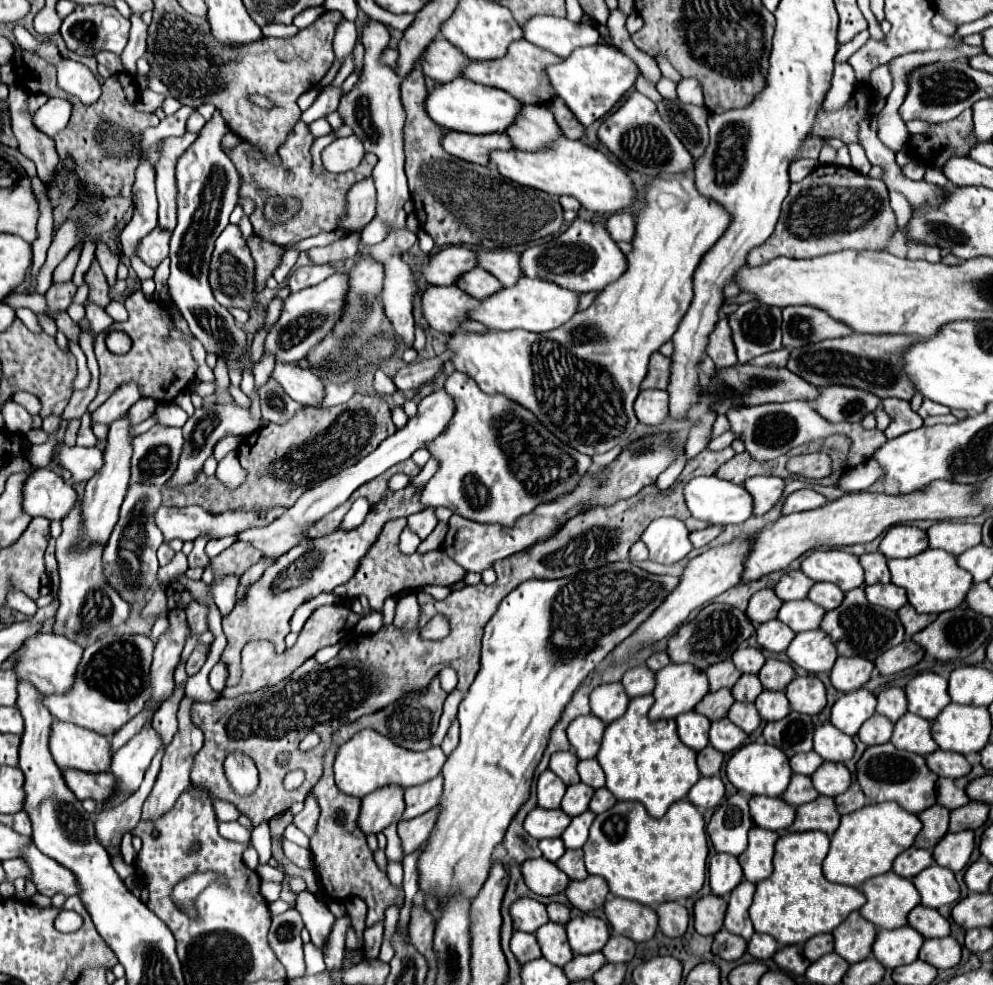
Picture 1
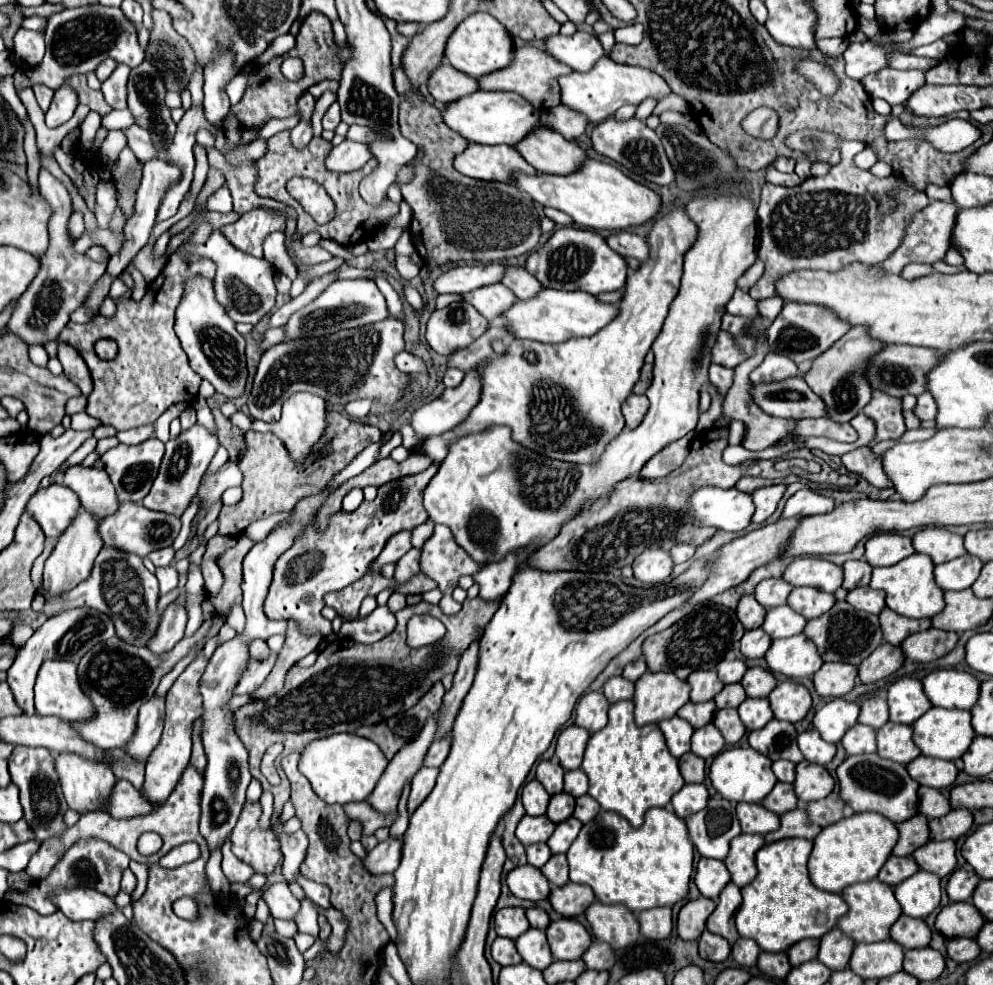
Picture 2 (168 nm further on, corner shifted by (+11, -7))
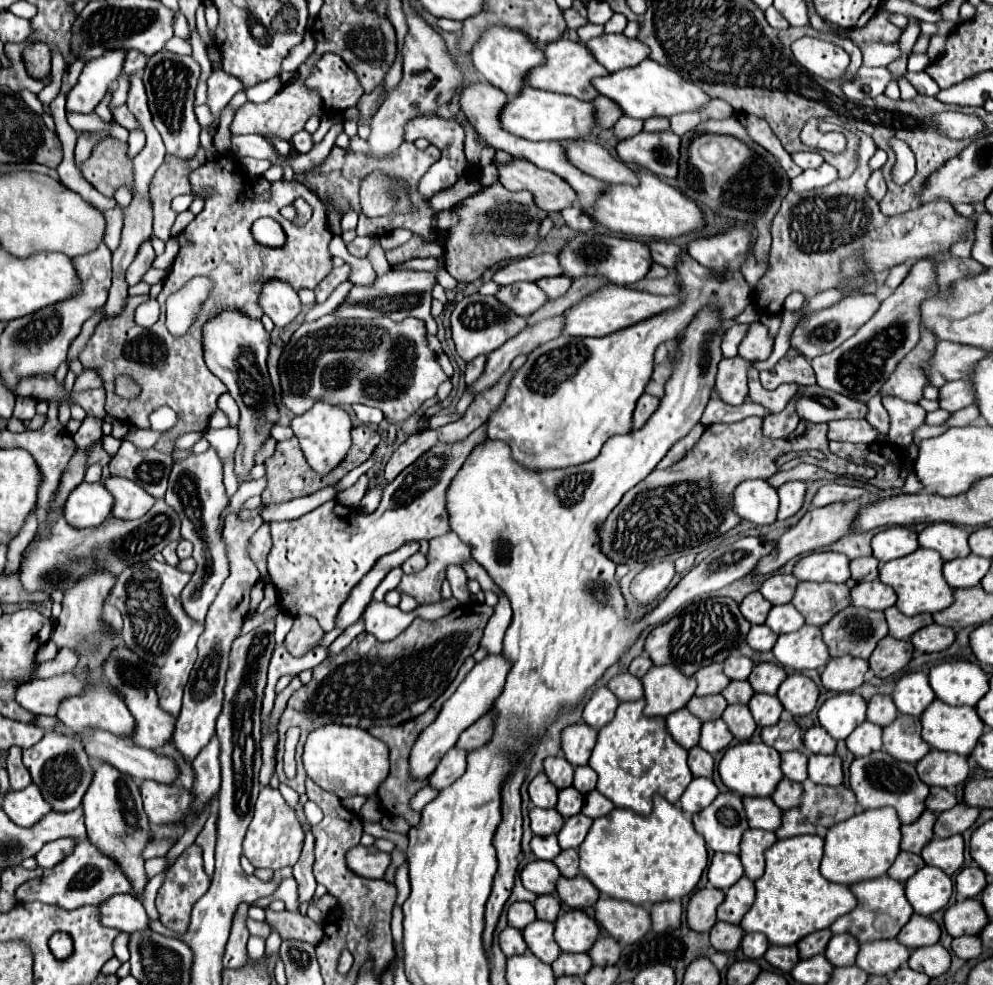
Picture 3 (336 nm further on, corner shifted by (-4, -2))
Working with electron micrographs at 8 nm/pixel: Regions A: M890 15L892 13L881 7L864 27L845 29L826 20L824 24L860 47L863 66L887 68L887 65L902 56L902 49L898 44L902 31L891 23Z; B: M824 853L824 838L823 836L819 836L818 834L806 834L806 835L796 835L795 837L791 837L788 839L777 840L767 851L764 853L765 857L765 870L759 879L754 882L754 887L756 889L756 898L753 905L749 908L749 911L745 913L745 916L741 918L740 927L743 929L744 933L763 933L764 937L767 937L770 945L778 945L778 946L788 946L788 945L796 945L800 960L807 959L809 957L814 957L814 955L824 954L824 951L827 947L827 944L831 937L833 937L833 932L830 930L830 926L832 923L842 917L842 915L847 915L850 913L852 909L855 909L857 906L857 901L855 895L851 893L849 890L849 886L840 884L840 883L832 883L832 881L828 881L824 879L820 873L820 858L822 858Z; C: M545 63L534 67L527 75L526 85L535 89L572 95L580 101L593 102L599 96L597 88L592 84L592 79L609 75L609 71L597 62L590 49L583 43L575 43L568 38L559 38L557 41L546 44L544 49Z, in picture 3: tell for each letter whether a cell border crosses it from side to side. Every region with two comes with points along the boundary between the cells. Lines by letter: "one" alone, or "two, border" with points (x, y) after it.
A: two, border (897, 43), (868, 41), (860, 47)
B: two, border (829, 928), (814, 930), (803, 936), (796, 944)
C: one

